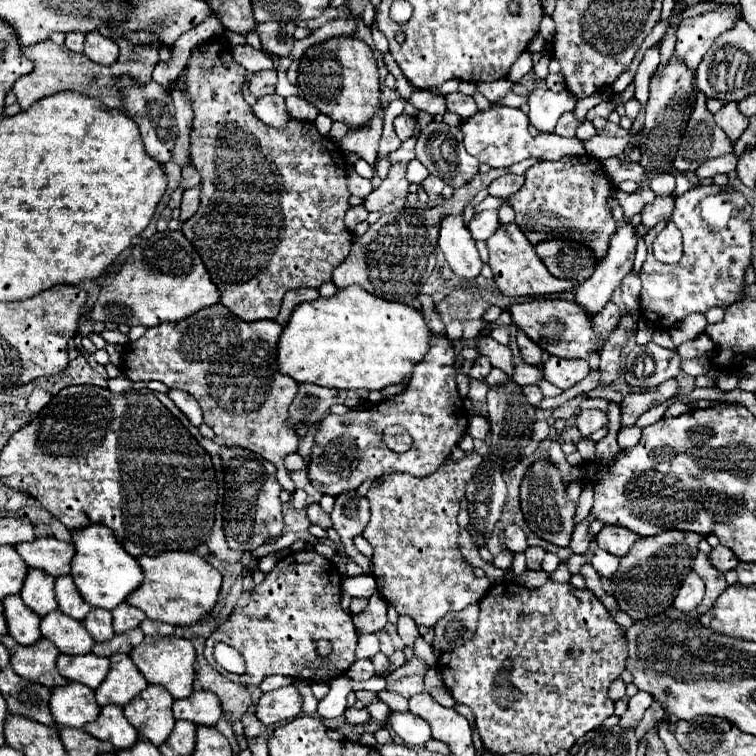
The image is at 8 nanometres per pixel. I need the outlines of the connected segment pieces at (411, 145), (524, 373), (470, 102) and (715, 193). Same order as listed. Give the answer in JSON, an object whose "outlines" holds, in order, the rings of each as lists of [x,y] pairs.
{"outlines":[[[[416,137],[408,139],[408,142],[404,142],[396,151],[390,154],[390,164],[408,164],[412,158],[414,158]]],[[[514,360],[516,364],[516,372],[514,372],[514,382],[518,382],[520,386],[526,386],[526,384],[538,384],[544,376],[542,376],[542,370],[538,366],[530,366],[530,364],[524,364],[522,360]]],[[[452,92],[452,94],[446,94],[446,106],[450,112],[458,114],[460,118],[470,118],[472,114],[476,114],[476,102],[472,96],[466,96],[462,92]]],[[[694,186],[684,196],[678,196],[672,222],[682,230],[684,237],[682,260],[676,264],[664,264],[652,256],[652,242],[664,230],[666,222],[658,222],[644,238],[648,246],[648,258],[640,270],[640,310],[644,318],[656,328],[668,330],[692,312],[704,314],[712,306],[728,308],[742,300],[744,272],[752,264],[750,214],[752,206],[732,186]]]]}

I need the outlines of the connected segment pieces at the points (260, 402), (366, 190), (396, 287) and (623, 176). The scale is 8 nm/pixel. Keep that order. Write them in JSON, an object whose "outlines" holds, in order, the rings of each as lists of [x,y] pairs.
{"outlines":[[[[214,304],[210,308],[202,308],[198,314],[192,314],[182,322],[164,322],[148,328],[136,342],[128,342],[124,348],[124,374],[132,382],[160,380],[168,388],[188,390],[202,406],[204,422],[212,426],[224,446],[240,446],[270,460],[278,470],[278,482],[282,488],[294,494],[296,488],[284,468],[284,456],[296,452],[298,438],[292,428],[284,426],[284,420],[288,418],[288,406],[298,390],[298,382],[282,374],[276,366],[280,334],[282,326],[276,320],[244,322],[230,314],[224,306]]],[[[350,170],[350,172],[348,172],[348,190],[350,190],[354,196],[366,198],[366,196],[374,190],[374,186],[372,186],[372,180],[358,176],[356,170]]],[[[490,170],[488,174],[478,174],[474,180],[458,188],[450,202],[442,208],[406,208],[380,216],[380,220],[374,222],[368,232],[352,244],[348,258],[334,270],[332,282],[338,288],[358,284],[378,298],[412,304],[412,300],[420,294],[422,284],[428,280],[434,268],[440,218],[444,214],[462,214],[464,206],[504,172],[508,170]]],[[[604,158],[604,160],[598,160],[606,172],[606,176],[610,180],[614,180],[616,184],[624,182],[624,180],[634,180],[634,182],[640,182],[642,176],[644,176],[644,168],[638,166],[638,164],[626,164],[624,160],[620,158]]]]}

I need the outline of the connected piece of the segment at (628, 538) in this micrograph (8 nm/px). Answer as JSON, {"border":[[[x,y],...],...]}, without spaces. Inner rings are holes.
{"border":[[[604,526],[600,530],[600,534],[596,536],[596,542],[600,548],[608,550],[610,554],[616,554],[616,556],[626,556],[628,550],[632,548],[632,544],[638,540],[640,536],[630,532],[630,530],[624,530],[620,526]]]}

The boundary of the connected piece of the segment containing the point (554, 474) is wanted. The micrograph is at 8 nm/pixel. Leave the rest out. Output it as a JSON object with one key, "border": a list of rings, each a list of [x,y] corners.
{"border":[[[538,460],[530,466],[526,472],[522,486],[520,486],[520,502],[522,502],[522,514],[530,526],[530,530],[556,546],[568,546],[570,536],[574,530],[574,510],[576,504],[566,500],[566,486],[560,480],[560,470],[554,468],[548,460]]]}

